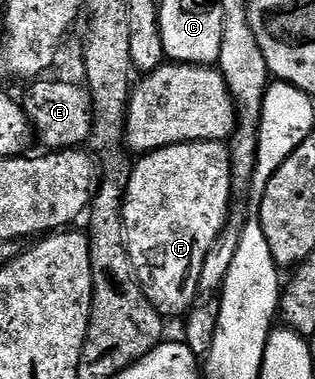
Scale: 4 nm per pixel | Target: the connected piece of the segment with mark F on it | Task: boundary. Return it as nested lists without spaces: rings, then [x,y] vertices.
[[[177,143],[171,147],[162,147],[159,151],[151,151],[143,154],[142,159],[134,167],[130,179],[125,180],[126,198],[122,200],[122,231],[126,234],[126,252],[130,254],[130,266],[135,279],[146,300],[156,308],[158,314],[163,317],[169,315],[185,316],[191,310],[194,295],[199,294],[198,282],[200,281],[202,266],[209,251],[214,249],[220,236],[223,234],[222,226],[226,223],[226,210],[230,207],[230,171],[232,172],[231,152],[222,143]]]

